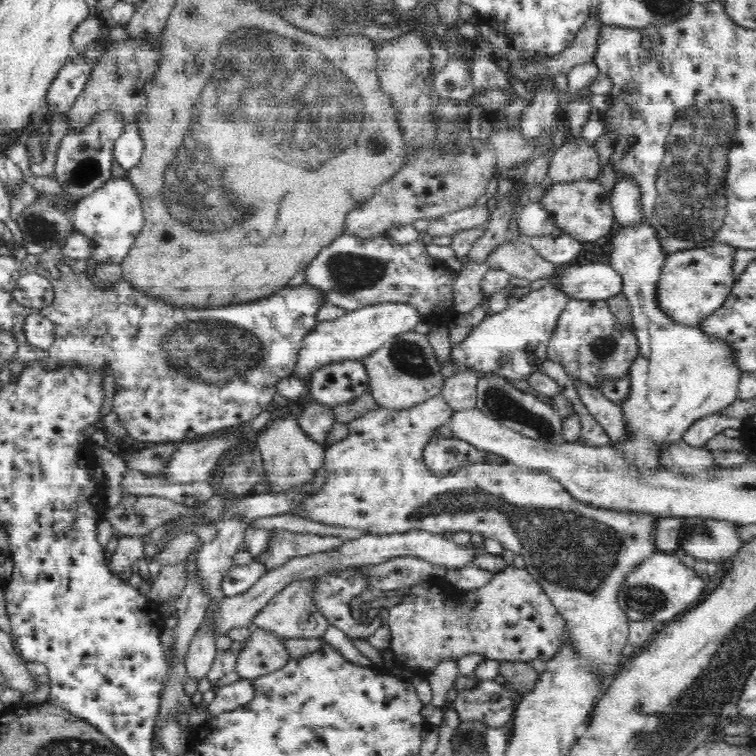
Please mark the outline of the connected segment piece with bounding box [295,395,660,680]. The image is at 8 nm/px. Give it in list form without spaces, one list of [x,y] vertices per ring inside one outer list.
[[[440,395],[404,411],[378,406],[376,410],[354,420],[348,425],[350,435],[325,449],[323,466],[327,477],[324,486],[310,496],[307,503],[300,503],[295,514],[314,522],[355,528],[378,536],[411,531],[442,535],[444,532],[464,530],[474,537],[498,540],[504,549],[524,557],[525,569],[546,591],[565,620],[574,652],[590,668],[596,668],[602,680],[614,676],[618,672],[618,664],[622,662],[622,648],[629,644],[630,622],[617,602],[617,592],[628,572],[657,552],[651,532],[660,516],[615,512],[581,504],[547,472],[520,468],[510,462],[501,465],[465,465],[446,475],[436,475],[424,463],[424,448],[434,436],[438,436],[440,428],[451,424],[454,414],[454,409]]]

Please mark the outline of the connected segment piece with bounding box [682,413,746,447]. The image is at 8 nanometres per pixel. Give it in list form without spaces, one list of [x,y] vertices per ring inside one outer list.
[[[712,413],[710,416],[696,420],[691,428],[683,435],[682,440],[693,447],[703,447],[708,440],[712,440],[719,433],[729,429],[732,431],[743,430],[745,421],[738,417],[723,416],[723,414]]]

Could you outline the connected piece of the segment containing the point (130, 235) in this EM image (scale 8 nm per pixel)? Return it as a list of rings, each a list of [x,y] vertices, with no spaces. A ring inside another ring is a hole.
[[[127,175],[116,178],[110,176],[110,180],[102,188],[76,202],[72,212],[75,230],[83,234],[90,243],[90,256],[87,260],[91,266],[100,262],[121,264],[131,252],[145,223],[140,197]]]

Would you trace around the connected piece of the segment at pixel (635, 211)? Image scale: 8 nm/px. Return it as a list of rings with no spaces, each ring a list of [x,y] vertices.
[[[628,176],[620,178],[612,189],[611,205],[615,214],[615,222],[624,226],[634,226],[646,219],[640,203],[640,190],[633,179]]]

